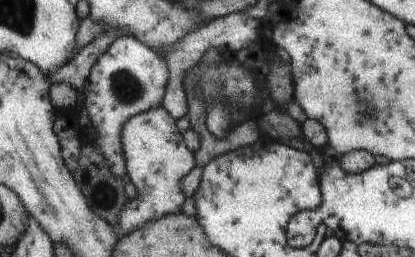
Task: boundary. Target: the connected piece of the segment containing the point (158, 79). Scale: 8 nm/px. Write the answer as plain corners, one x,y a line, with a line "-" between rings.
133,36
118,38
91,71
88,86
85,89
84,105
98,132
97,140
93,142
107,159
112,173
126,183
132,183
132,181
122,129
126,121
130,121
134,115
140,115
144,111
163,105
170,84
171,70
167,59
156,52
154,47
146,45
142,39

